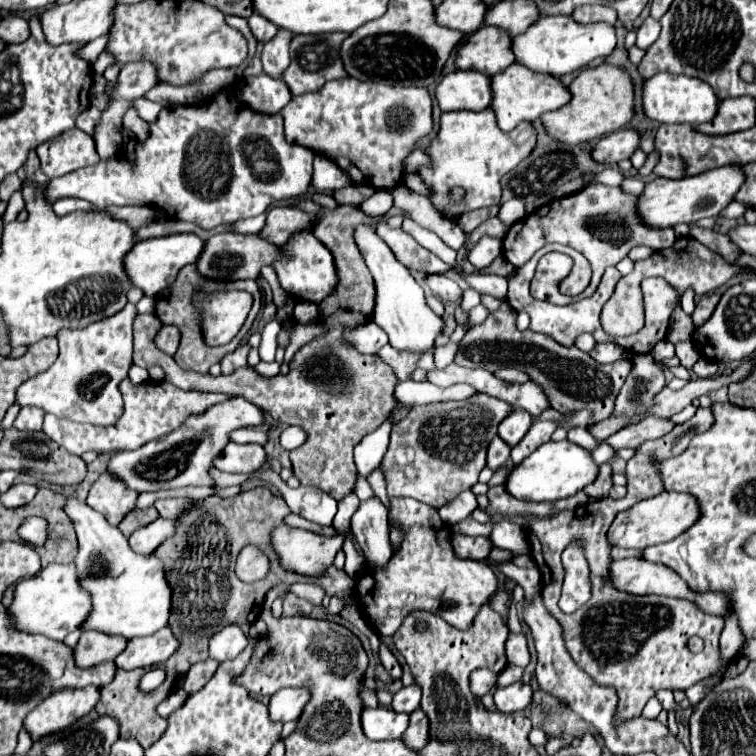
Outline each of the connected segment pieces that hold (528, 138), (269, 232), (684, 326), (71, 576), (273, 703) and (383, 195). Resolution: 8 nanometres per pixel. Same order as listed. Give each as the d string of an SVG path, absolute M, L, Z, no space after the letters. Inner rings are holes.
M493 110L481 112L443 112L441 116L441 130L439 136L431 142L427 154L433 158L431 166L419 170L423 180L433 188L431 202L439 212L445 212L447 218L461 216L469 210L495 206L501 200L501 186L499 180L505 172L513 170L525 156L529 156L535 148L535 128L531 122L521 122L513 132L503 132L497 128L497 118ZM453 188L463 188L465 196L461 202L449 200L449 192Z
M275 206L267 212L267 226L261 230L261 236L273 244L285 244L293 232L311 232L315 222L315 216L299 208Z
M677 306L677 312L673 312L673 320L671 320L667 340L673 344L683 342L683 340L691 340L693 332L695 332L695 326L693 326L691 318L681 310L681 306Z
M49 564L39 572L39 576L25 578L17 584L9 614L15 618L15 626L25 632L39 632L53 640L63 640L69 632L81 628L91 606L89 592L85 592L77 580L75 564Z
M283 688L275 692L269 700L269 718L273 718L273 722L283 722L283 724L297 720L307 700L309 700L309 690Z
M387 190L375 192L371 198L367 198L361 206L361 212L365 212L367 216L379 216L379 214L387 214L393 208L393 196Z

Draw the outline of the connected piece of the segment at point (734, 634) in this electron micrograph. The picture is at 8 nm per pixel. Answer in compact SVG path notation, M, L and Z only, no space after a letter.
M725 612L725 628L721 632L721 656L723 660L733 660L737 654L737 648L745 642L745 636L737 624L737 616L733 612Z

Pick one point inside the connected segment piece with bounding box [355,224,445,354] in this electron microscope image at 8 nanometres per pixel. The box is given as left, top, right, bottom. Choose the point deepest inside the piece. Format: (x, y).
(401, 310)

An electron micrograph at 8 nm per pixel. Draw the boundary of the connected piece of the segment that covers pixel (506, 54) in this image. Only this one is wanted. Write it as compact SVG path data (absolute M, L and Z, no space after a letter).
M497 26L479 28L467 38L455 60L457 68L479 70L487 76L495 76L513 62L513 38Z

